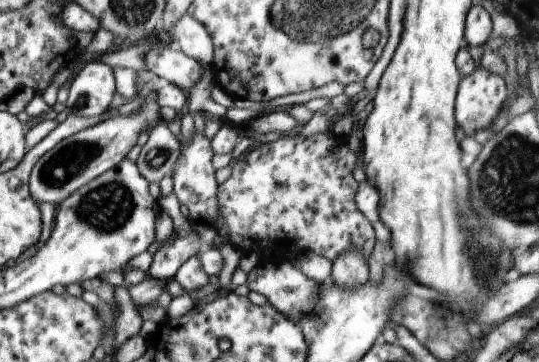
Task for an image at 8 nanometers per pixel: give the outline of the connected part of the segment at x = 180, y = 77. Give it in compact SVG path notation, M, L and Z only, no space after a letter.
M162 42L152 44L150 50L146 50L144 62L145 69L152 75L166 79L182 91L190 90L202 74L202 65L194 58L187 56L179 48Z

